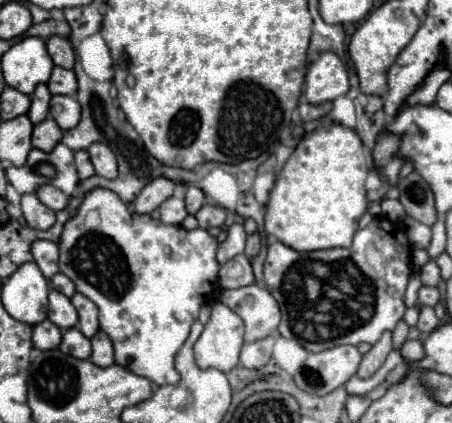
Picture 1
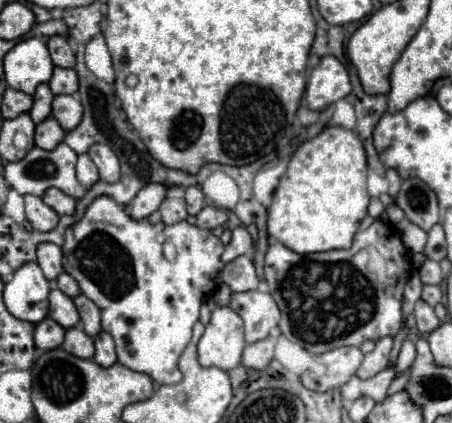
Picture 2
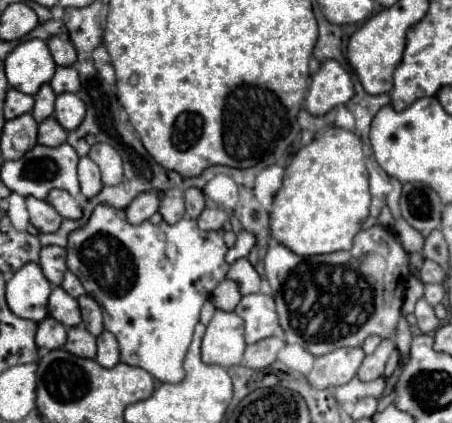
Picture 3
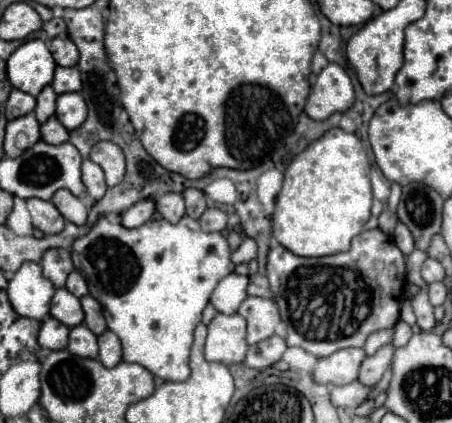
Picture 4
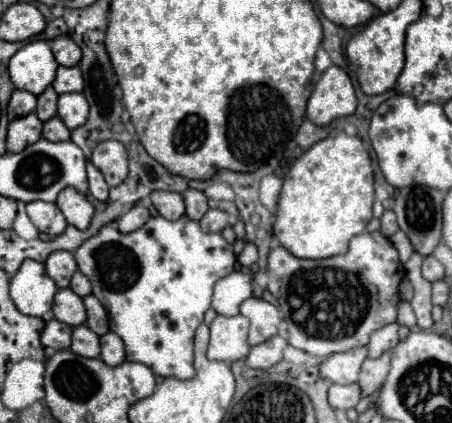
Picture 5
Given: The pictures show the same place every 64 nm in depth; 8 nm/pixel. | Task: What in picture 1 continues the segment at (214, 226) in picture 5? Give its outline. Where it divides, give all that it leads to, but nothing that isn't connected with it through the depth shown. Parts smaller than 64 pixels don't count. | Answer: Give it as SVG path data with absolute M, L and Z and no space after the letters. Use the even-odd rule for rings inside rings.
M204 204L198 214L196 214L196 220L198 220L198 226L200 228L214 228L214 226L222 226L224 220L226 220L226 210L220 208L220 206L210 206L210 204Z

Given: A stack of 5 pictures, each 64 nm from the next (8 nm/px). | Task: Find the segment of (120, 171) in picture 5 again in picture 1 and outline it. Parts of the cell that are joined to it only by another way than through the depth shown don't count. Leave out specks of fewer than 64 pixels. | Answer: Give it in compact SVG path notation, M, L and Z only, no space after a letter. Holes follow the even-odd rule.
M92 144L88 148L88 154L90 154L90 162L94 164L98 176L104 176L104 178L110 178L110 180L118 176L116 156L106 144Z

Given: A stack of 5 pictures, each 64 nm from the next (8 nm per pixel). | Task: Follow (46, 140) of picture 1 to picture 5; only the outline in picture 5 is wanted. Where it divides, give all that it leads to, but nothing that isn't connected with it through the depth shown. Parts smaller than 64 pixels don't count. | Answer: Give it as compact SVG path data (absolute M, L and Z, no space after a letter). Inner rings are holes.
M54 116L48 122L44 122L42 136L46 140L50 140L50 142L60 142L60 140L68 140L70 138L70 130L66 128L66 124L58 116Z

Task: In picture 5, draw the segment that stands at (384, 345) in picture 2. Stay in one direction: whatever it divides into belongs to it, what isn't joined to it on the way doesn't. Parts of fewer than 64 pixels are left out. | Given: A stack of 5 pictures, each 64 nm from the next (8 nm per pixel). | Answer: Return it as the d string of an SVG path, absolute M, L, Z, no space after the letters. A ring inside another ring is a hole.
M386 352L386 354L382 354L382 356L376 358L376 360L368 358L368 360L364 362L362 372L360 372L360 378L358 378L358 384L360 384L360 390L362 390L362 398L374 394L374 392L380 388L380 384L384 384L386 376L388 376L388 368L390 368L388 356L390 356L390 354Z

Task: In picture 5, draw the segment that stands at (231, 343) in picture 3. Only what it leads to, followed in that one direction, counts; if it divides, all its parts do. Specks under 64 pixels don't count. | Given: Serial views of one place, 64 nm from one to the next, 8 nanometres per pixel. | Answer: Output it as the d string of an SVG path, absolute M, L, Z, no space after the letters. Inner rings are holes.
M242 314L238 316L216 316L210 324L210 346L208 358L222 360L222 362L236 362L248 356L248 334L250 334L250 320Z

